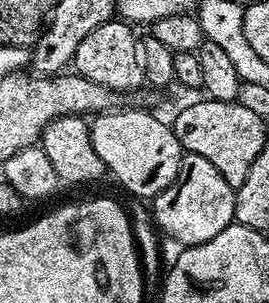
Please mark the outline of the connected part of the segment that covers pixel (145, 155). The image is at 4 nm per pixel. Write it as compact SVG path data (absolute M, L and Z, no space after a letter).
M114 107L92 118L89 134L93 146L111 177L113 173L127 192L152 199L175 179L183 156L181 144L175 139L172 128L166 122L164 125L155 114L145 109L121 108Z

